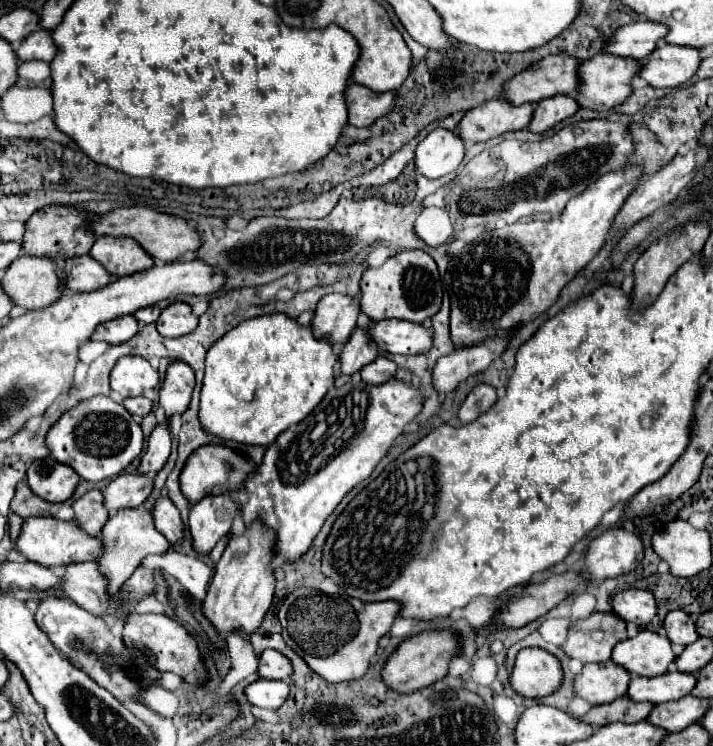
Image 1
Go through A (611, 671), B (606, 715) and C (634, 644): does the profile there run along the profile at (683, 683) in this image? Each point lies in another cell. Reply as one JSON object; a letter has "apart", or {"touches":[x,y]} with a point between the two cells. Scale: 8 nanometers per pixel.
{"A":{"touches":[628,685]},"B":{"touches":[640,701]},"C":{"touches":[648,676]}}

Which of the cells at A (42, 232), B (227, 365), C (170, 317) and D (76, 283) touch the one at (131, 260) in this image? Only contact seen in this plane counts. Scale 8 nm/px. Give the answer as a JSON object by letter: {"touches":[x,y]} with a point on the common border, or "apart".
{"A":{"touches":[92,244]},"B":"apart","C":"apart","D":{"touches":[99,263]}}

